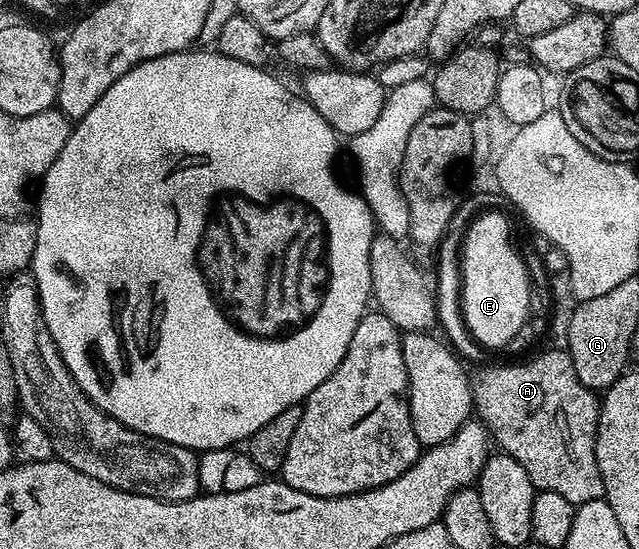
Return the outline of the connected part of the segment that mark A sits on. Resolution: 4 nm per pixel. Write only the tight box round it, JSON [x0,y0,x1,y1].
[471,349,603,508]

